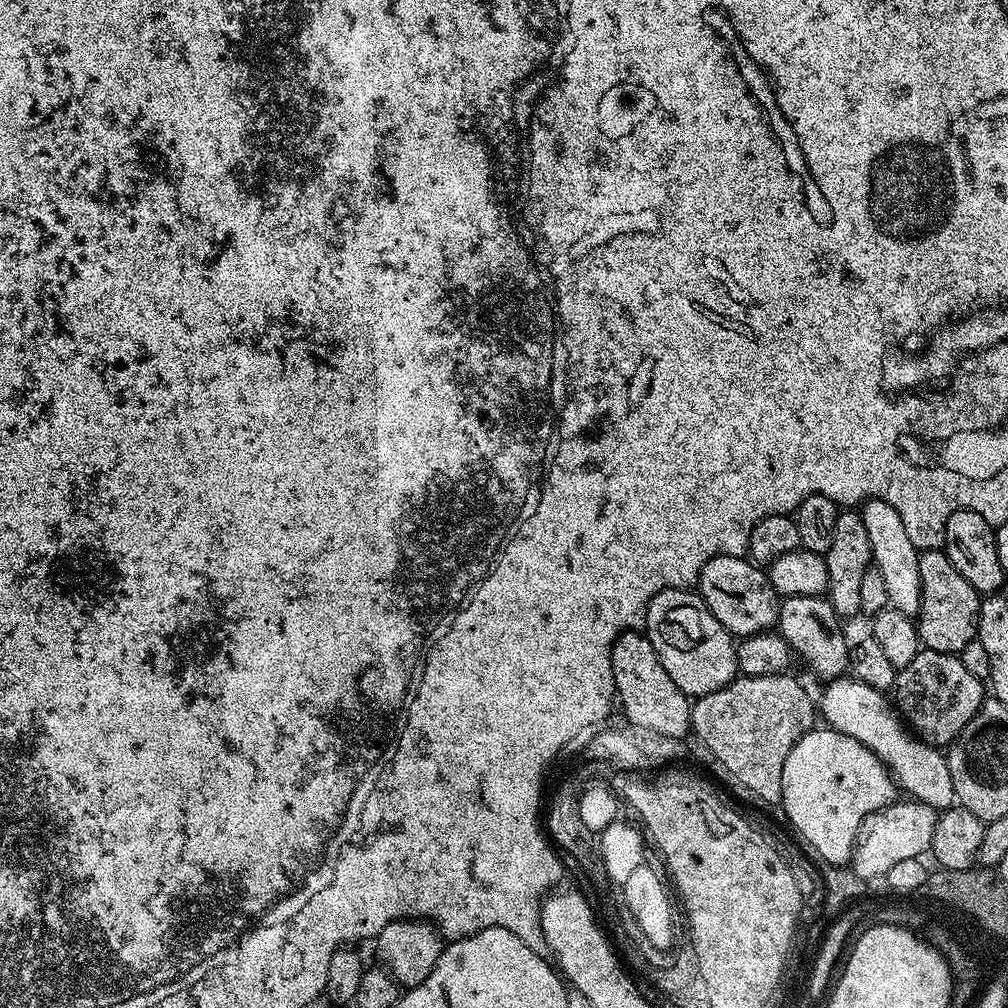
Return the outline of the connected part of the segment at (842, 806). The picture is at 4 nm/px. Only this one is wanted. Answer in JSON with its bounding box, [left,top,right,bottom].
[780,726,898,866]

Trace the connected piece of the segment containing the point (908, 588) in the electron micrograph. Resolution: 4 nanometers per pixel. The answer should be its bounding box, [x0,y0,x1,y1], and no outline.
[859,500,922,617]

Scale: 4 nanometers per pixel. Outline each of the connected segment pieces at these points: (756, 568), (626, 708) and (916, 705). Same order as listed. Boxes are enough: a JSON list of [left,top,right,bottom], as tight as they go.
[[698,556,781,637],[612,631,692,738],[894,648,986,746]]

